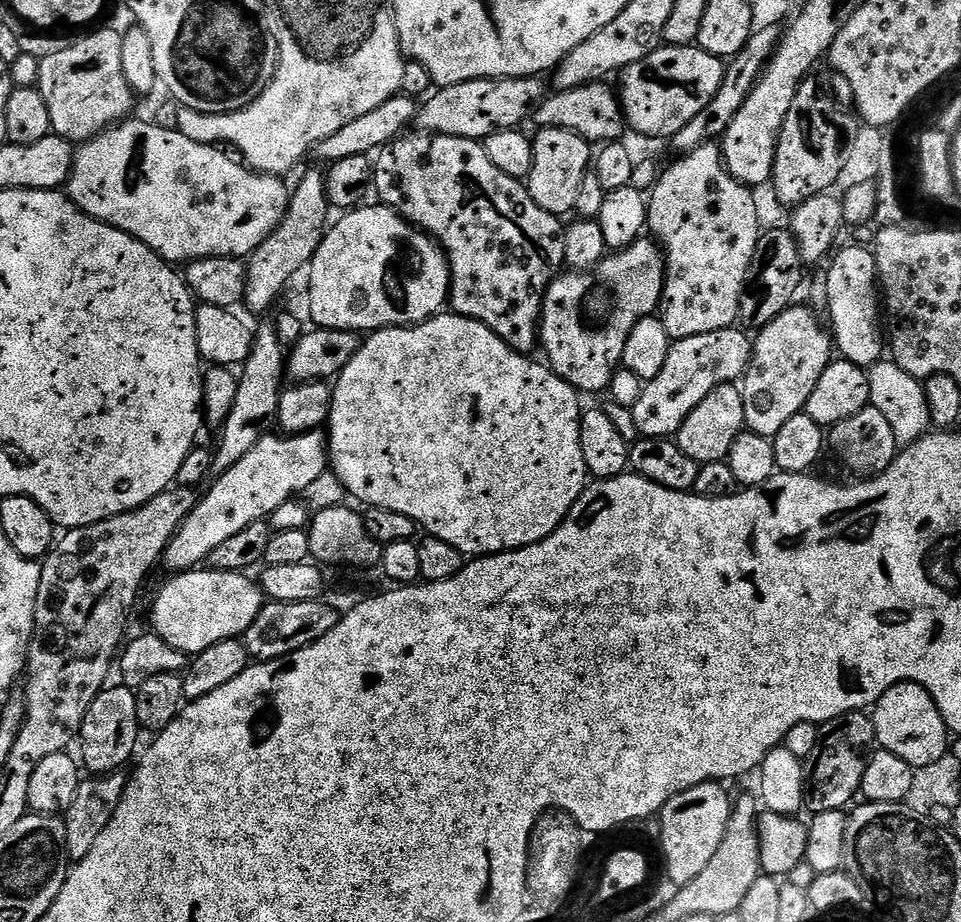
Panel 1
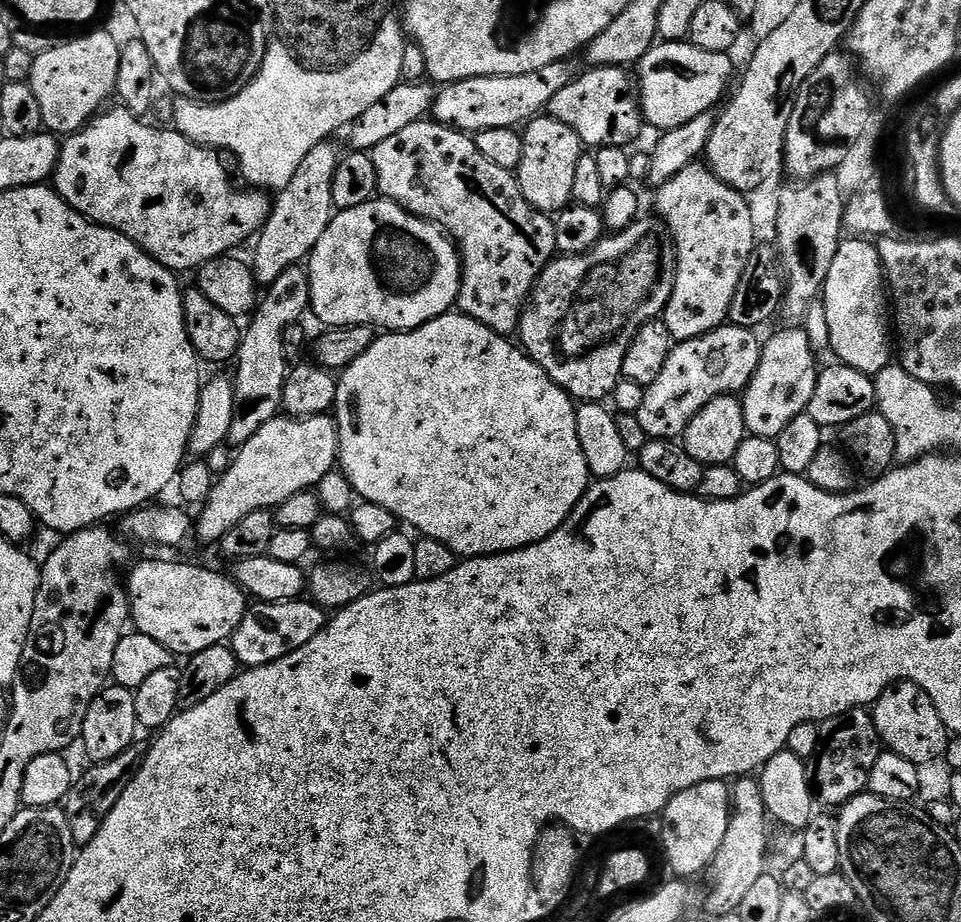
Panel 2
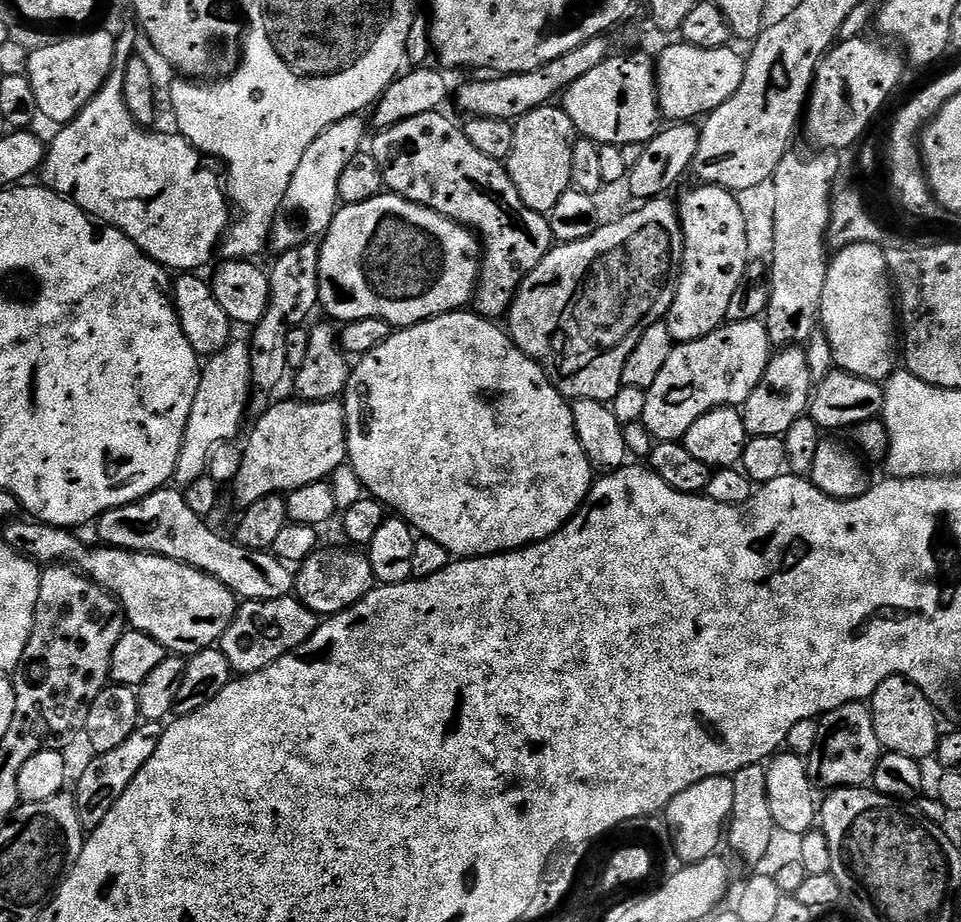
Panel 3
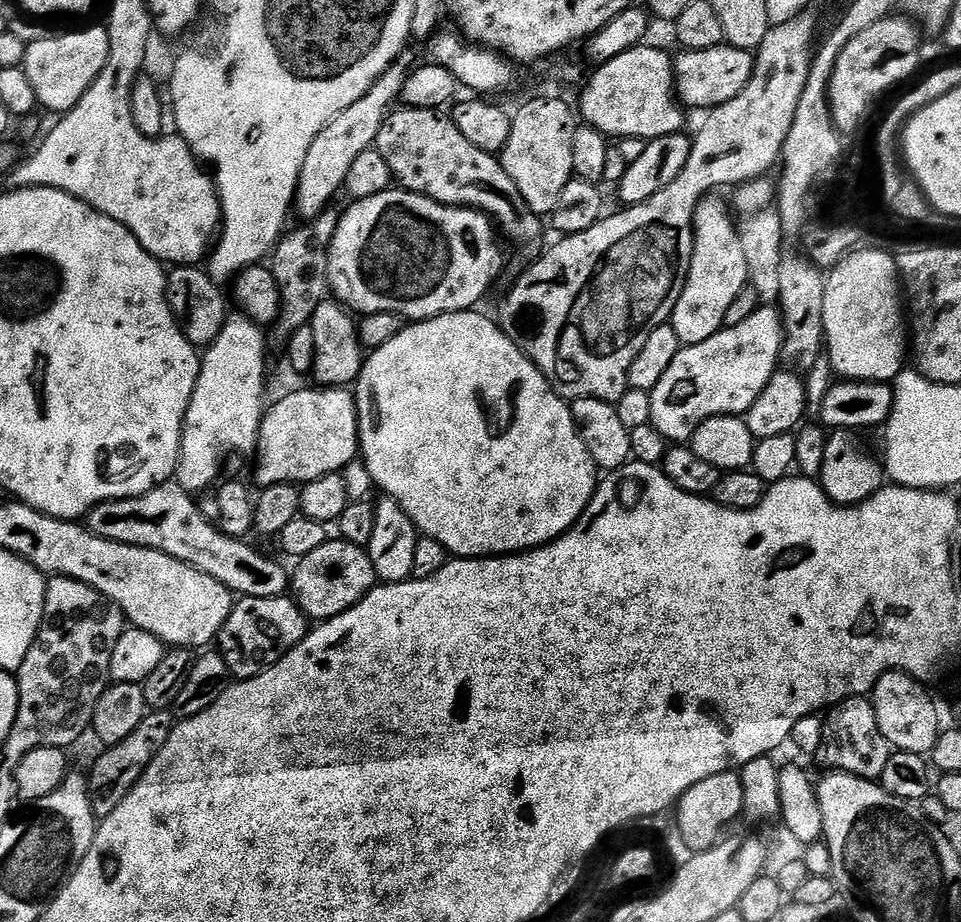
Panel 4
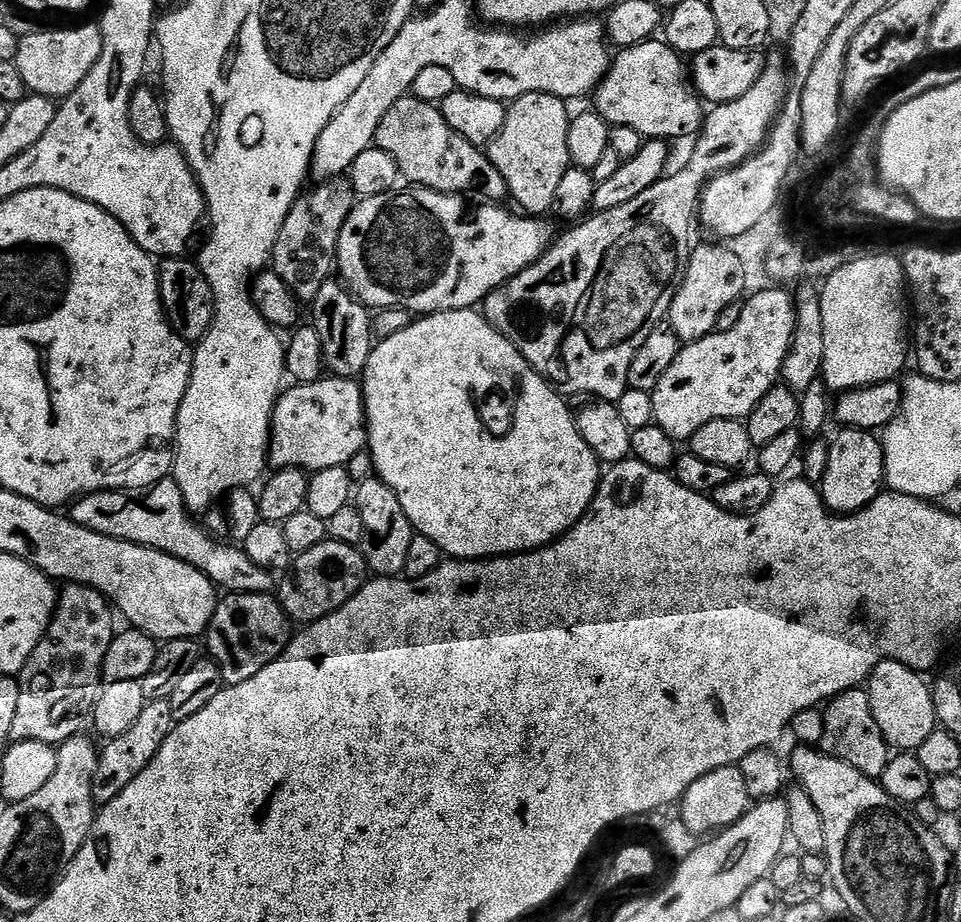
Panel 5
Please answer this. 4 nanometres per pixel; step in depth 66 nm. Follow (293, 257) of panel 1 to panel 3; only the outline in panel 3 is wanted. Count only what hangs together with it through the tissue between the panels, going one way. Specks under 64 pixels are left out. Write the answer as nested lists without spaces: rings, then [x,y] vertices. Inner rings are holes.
[[[358,115],[342,118],[342,122],[334,122],[334,126],[322,130],[322,134],[318,134],[318,138],[314,138],[314,142],[310,142],[306,154],[302,154],[302,162],[298,162],[298,170],[294,170],[294,174],[290,178],[290,186],[286,186],[286,198],[282,198],[282,206],[278,210],[276,221],[272,223],[270,244],[271,247],[276,247],[277,253],[294,250],[298,246],[323,237],[330,222],[334,222],[336,210],[341,207],[338,181],[342,178],[342,170],[346,170],[348,163],[361,152],[366,144],[364,120],[363,115]]]

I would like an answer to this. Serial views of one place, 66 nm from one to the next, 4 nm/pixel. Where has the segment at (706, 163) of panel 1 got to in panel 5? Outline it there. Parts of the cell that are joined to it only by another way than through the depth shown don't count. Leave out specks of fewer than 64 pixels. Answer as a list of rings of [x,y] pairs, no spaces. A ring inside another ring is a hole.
[[[720,242],[712,243],[714,244],[700,244],[697,248],[695,245],[691,249],[666,317],[667,327],[671,328],[681,342],[701,340],[712,335],[716,331],[718,314],[722,313],[726,306],[739,301],[746,292],[742,265],[731,247]]]

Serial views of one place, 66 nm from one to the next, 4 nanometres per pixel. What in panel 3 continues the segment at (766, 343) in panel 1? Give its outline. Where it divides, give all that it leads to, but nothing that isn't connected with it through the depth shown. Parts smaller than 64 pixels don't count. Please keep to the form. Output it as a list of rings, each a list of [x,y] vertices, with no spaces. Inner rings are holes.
[[[784,346],[773,355],[772,361],[766,366],[766,374],[758,386],[754,386],[754,394],[742,406],[744,425],[749,437],[757,436],[779,436],[781,438],[794,426],[794,422],[799,416],[805,415],[809,411],[812,393],[814,391],[814,376],[812,380],[812,368],[808,365],[808,356],[805,349],[800,346]]]

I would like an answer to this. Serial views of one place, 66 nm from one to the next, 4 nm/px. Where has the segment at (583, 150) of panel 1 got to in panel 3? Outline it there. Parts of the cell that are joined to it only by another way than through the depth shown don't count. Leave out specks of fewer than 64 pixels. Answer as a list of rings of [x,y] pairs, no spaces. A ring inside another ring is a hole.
[[[555,103],[543,104],[530,110],[514,124],[514,150],[508,155],[508,176],[518,190],[518,198],[530,210],[551,214],[558,198],[572,187],[572,159],[578,133],[570,114]]]

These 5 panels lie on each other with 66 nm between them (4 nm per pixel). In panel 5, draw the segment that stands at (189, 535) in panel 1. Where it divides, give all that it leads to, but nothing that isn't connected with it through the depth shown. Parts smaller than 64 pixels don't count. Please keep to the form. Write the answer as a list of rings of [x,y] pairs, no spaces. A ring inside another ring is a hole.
[[[329,375],[281,391],[272,411],[268,464],[273,469],[300,468],[309,474],[343,468],[366,448],[364,390],[355,379]]]

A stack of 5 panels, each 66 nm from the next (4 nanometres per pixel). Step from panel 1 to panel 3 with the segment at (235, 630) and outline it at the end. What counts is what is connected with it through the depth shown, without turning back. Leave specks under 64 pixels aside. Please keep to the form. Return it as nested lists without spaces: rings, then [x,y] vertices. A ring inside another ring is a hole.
[[[12,518],[5,524],[8,525],[2,532],[2,539],[14,551],[44,566],[56,566],[61,562],[68,566],[75,566],[89,580],[105,588],[120,601],[120,605],[124,608],[127,623],[135,631],[154,638],[169,653],[187,658],[213,647],[220,641],[222,634],[236,616],[238,598],[221,580],[215,580],[214,577],[207,576],[205,572],[200,572],[188,564],[180,563],[178,560],[158,556],[155,552],[129,552],[126,548],[113,548],[111,546],[87,548],[76,537],[75,531],[41,524],[31,518]]]

